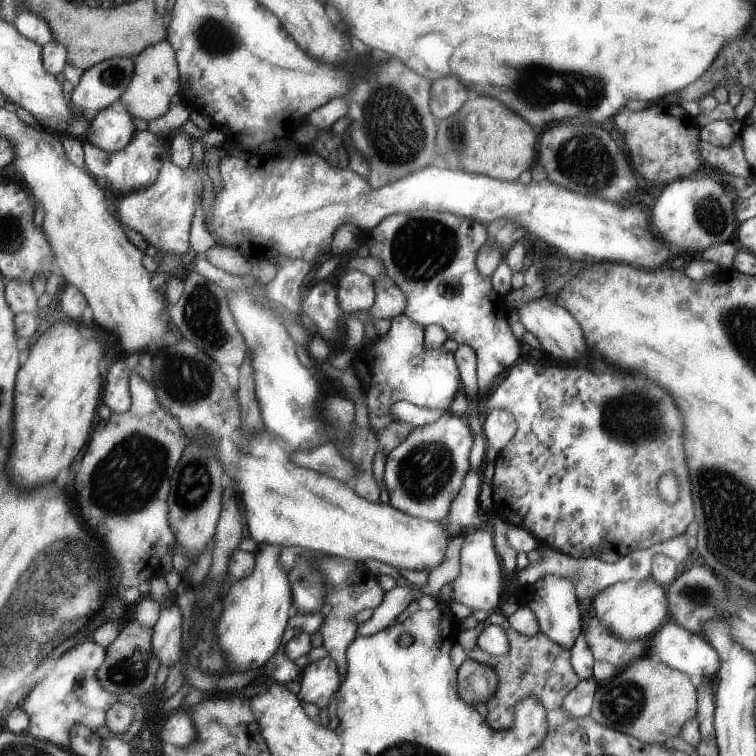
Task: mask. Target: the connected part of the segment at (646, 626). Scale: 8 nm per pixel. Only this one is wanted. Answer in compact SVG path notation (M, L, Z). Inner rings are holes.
M653 579L628 580L610 585L593 596L591 608L599 621L624 642L650 638L669 619L667 590Z

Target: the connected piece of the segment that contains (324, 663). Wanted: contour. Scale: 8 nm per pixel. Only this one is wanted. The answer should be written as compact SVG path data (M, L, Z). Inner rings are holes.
M330 656L309 662L301 672L301 689L297 697L304 702L312 702L321 709L336 698L342 686L338 663Z

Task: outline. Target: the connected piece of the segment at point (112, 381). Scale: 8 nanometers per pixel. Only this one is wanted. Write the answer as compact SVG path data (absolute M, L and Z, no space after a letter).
M116 362L107 368L104 404L108 404L114 413L125 413L131 407L129 391L131 373L132 371L124 362Z

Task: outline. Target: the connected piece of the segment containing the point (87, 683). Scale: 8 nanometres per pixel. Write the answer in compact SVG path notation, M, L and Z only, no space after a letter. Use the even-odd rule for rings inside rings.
M96 642L78 644L74 650L66 652L58 660L52 673L48 674L20 703L20 708L30 718L30 726L26 732L36 739L56 743L59 747L70 750L70 730L74 724L80 724L90 728L94 734L98 734L101 741L118 738L130 745L134 736L142 731L144 708L139 697L132 694L114 694L100 684L98 672L106 657L107 650ZM116 702L126 702L134 706L134 720L124 734L110 732L106 726L106 712Z

